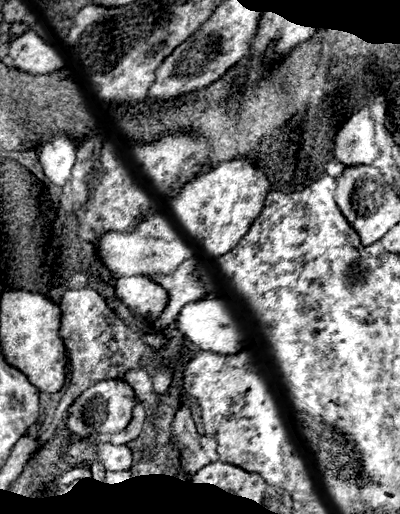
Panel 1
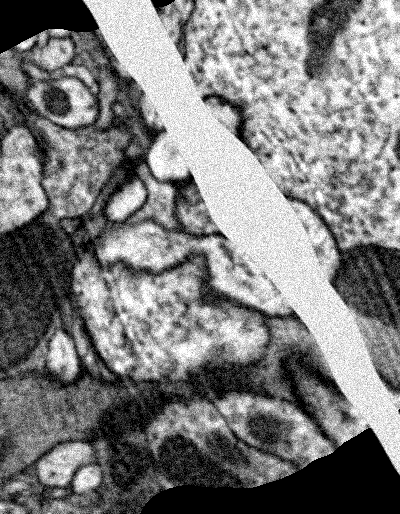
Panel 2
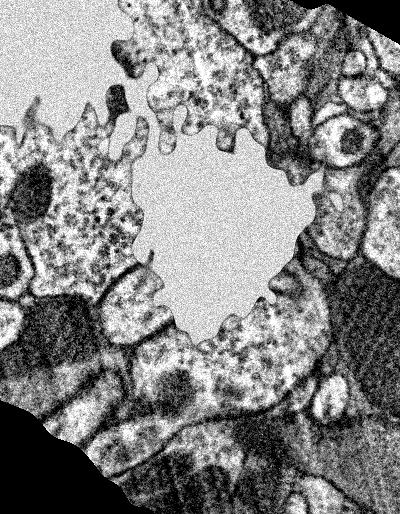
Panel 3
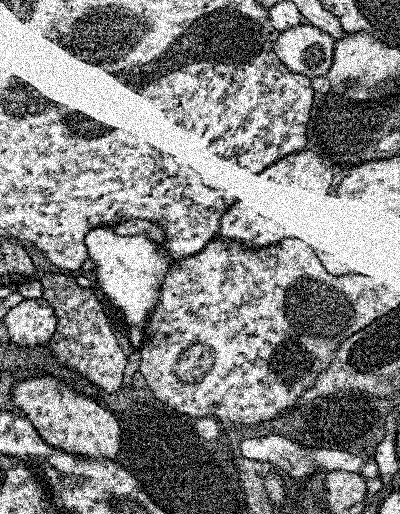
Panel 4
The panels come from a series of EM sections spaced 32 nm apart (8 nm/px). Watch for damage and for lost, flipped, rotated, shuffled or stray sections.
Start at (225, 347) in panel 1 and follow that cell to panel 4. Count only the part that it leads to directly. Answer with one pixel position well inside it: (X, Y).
(129, 271)

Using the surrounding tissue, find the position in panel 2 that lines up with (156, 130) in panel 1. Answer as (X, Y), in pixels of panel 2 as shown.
(219, 367)

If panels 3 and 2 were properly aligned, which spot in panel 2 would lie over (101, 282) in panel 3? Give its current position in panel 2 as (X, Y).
(341, 230)

